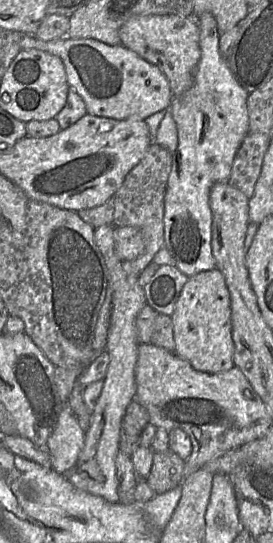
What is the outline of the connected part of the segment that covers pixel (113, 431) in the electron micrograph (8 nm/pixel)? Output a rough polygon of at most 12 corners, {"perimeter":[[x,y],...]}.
{"perimeter":[[94,231],[113,289],[110,362],[73,469],[77,489],[120,502],[116,457],[136,393],[135,321],[145,288],[116,254]]}

